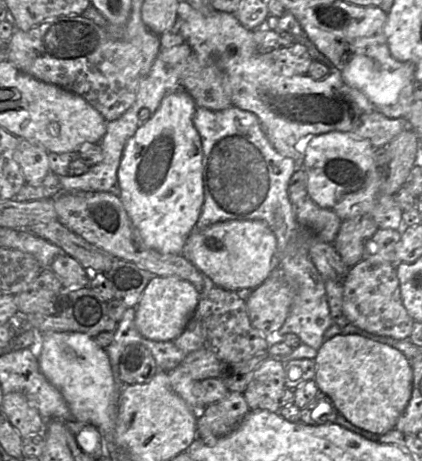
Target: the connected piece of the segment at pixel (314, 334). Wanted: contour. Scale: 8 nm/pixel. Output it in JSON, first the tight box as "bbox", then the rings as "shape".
{"bbox":[193,106,333,350],"shape":[[[231,106],[227,109],[219,110],[219,111],[211,111],[206,108],[197,107],[195,110],[195,114],[193,116],[193,125],[196,128],[201,138],[202,151],[203,151],[203,190],[204,190],[204,202],[203,202],[200,216],[195,225],[195,231],[202,230],[218,222],[224,222],[224,221],[229,221],[229,220],[262,220],[264,221],[268,225],[268,227],[271,229],[273,234],[275,235],[275,238],[277,241],[276,251],[279,255],[280,261],[276,262],[275,267],[280,268],[280,271],[278,271],[278,273],[281,273],[282,276],[294,288],[294,298],[293,298],[293,302],[290,308],[289,315],[286,318],[286,321],[284,322],[284,324],[282,325],[279,331],[266,336],[268,346],[273,345],[274,343],[278,341],[282,341],[282,336],[284,334],[294,333],[300,338],[302,343],[318,350],[323,344],[323,342],[325,341],[324,334],[326,330],[333,324],[333,322],[332,322],[332,317],[331,317],[327,295],[326,295],[325,280],[323,279],[323,277],[321,276],[321,274],[319,273],[319,271],[317,270],[316,266],[313,264],[309,256],[309,252],[307,251],[307,248],[306,248],[306,242],[303,236],[302,228],[296,220],[295,208],[290,202],[290,199],[288,196],[289,180],[299,165],[297,165],[297,163],[291,158],[287,158],[281,155],[272,146],[272,144],[270,143],[270,141],[265,135],[265,132],[260,124],[259,119],[257,118],[255,114],[249,111],[241,110],[235,106]]]}

